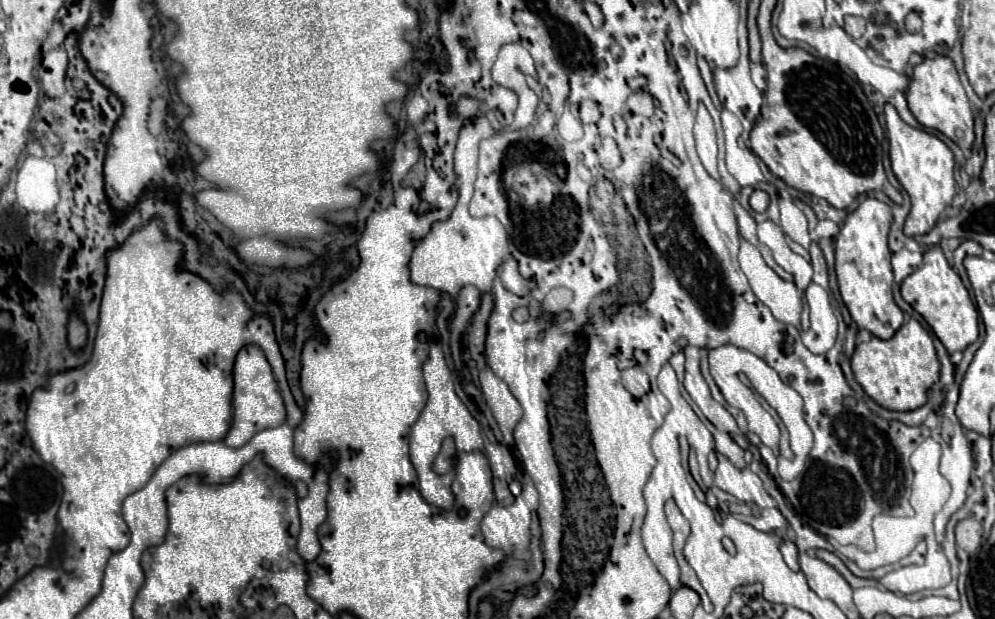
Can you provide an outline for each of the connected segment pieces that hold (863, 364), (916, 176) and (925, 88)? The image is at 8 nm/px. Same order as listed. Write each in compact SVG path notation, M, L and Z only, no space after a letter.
M913 318L889 340L871 338L871 342L857 344L851 356L851 368L867 396L871 396L879 406L897 412L921 408L927 402L927 390L939 380L939 358L935 356L933 340Z
M885 104L885 118L887 118L891 166L897 180L901 182L901 186L907 190L911 198L911 212L905 220L905 234L921 236L921 234L927 234L937 224L943 210L953 202L955 158L953 158L953 152L945 146L945 142L941 142L937 136L905 124L891 104Z
M939 54L933 60L925 58L923 64L915 66L913 76L911 76L911 84L905 92L905 96L907 96L907 102L909 102L909 110L913 112L913 116L917 118L917 122L921 126L929 126L929 128L939 130L941 134L951 138L963 150L973 148L973 142L975 142L973 110L971 110L965 88L959 80L957 70L955 70L949 56Z

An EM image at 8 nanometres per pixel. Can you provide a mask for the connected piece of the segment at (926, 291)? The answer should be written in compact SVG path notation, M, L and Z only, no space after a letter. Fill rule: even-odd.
M939 246L929 248L923 254L923 266L903 280L901 296L907 304L913 306L915 312L919 312L927 320L927 324L933 328L935 336L943 342L949 354L957 350L965 350L969 344L977 340L979 336L977 308L973 306L969 292L965 290L961 278L947 264L947 258Z

